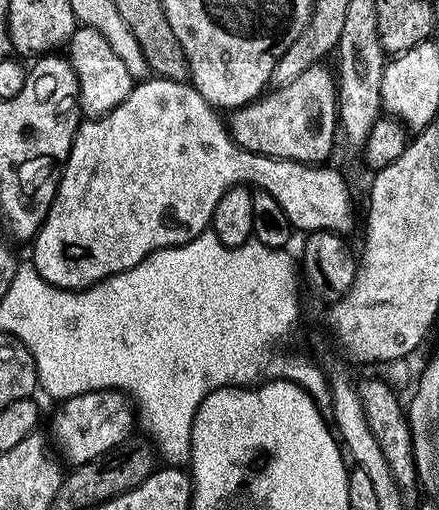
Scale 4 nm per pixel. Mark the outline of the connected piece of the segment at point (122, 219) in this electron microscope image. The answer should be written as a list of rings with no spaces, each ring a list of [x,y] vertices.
[[[148,77],[137,82],[133,86],[132,92],[126,97],[126,101],[122,101],[122,105],[118,105],[113,111],[108,111],[99,117],[85,118],[76,131],[72,148],[68,151],[68,159],[64,162],[64,172],[60,174],[60,184],[48,210],[46,221],[30,243],[30,247],[32,247],[30,262],[40,276],[47,283],[55,284],[56,287],[67,287],[69,291],[78,291],[138,265],[147,255],[153,255],[164,247],[180,247],[183,243],[194,241],[199,235],[205,234],[209,230],[212,214],[218,201],[222,201],[224,194],[237,184],[253,185],[252,183],[257,183],[255,186],[259,190],[269,191],[284,211],[287,222],[293,223],[298,230],[304,231],[303,233],[314,231],[348,233],[352,227],[352,191],[348,188],[348,183],[344,180],[342,172],[335,171],[334,168],[328,167],[329,165],[299,163],[294,159],[273,159],[270,155],[257,155],[255,151],[248,151],[245,147],[239,147],[235,139],[232,138],[225,120],[223,123],[216,115],[219,115],[217,108],[204,99],[202,93],[198,93],[191,82]]]

